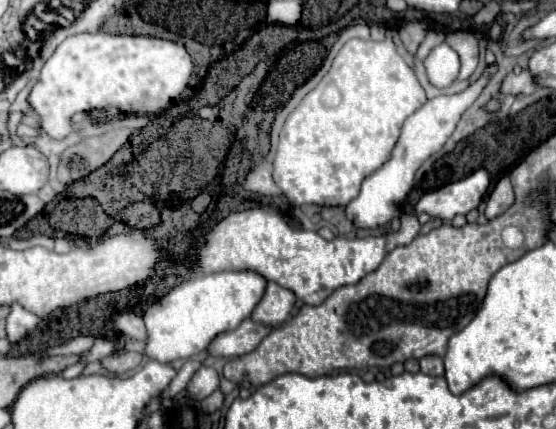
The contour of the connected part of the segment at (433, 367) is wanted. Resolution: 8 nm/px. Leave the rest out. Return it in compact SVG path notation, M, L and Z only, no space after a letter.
M426 356L420 360L420 372L428 376L444 376L444 364L440 356Z

